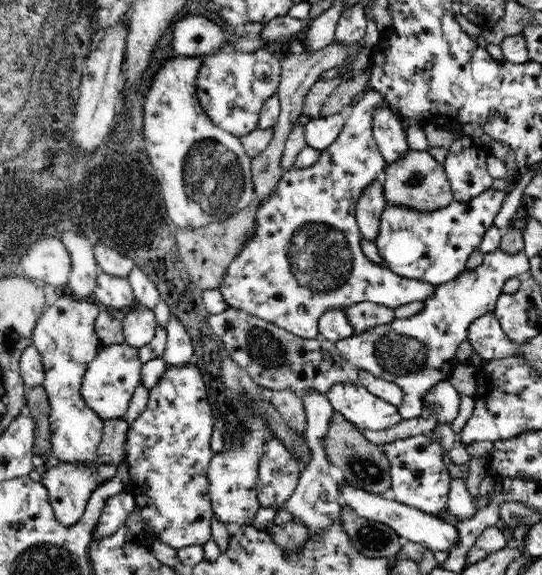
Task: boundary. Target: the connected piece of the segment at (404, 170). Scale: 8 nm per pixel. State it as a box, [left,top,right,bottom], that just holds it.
[381,150,452,211]

